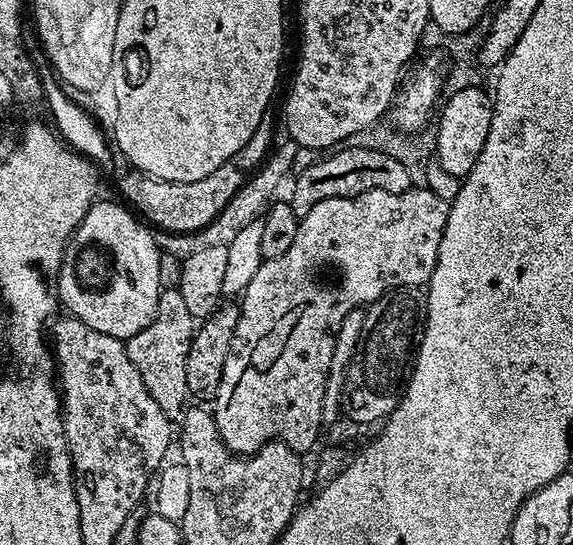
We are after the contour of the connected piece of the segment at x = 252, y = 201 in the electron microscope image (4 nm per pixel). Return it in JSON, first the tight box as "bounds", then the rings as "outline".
{"bounds":[155,139,301,258],"outline":[[[287,139],[284,142],[284,145],[276,144],[267,160],[244,180],[243,186],[237,191],[237,195],[233,195],[233,199],[229,199],[229,203],[225,203],[225,207],[221,211],[221,215],[217,215],[217,219],[213,219],[208,225],[192,233],[156,232],[155,241],[160,250],[169,255],[184,258],[193,255],[193,251],[202,251],[205,247],[227,247],[229,243],[233,243],[234,237],[248,223],[260,220],[263,214],[267,212],[268,205],[272,204],[273,198],[276,196],[274,193],[278,191],[279,184],[286,179],[287,172],[294,167],[295,156],[300,156],[301,153],[299,146],[294,141]]]}

